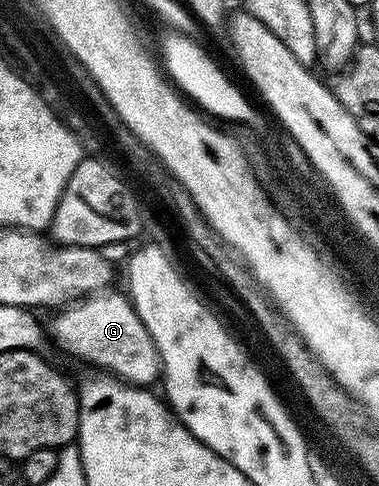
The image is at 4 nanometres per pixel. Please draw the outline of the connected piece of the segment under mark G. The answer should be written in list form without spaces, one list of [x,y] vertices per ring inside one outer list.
[[[112,292],[89,296],[65,308],[61,312],[65,313],[56,321],[56,337],[66,352],[96,365],[92,367],[97,370],[107,371],[134,385],[151,386],[151,381],[159,382],[162,377],[160,352],[131,300],[123,292]]]

